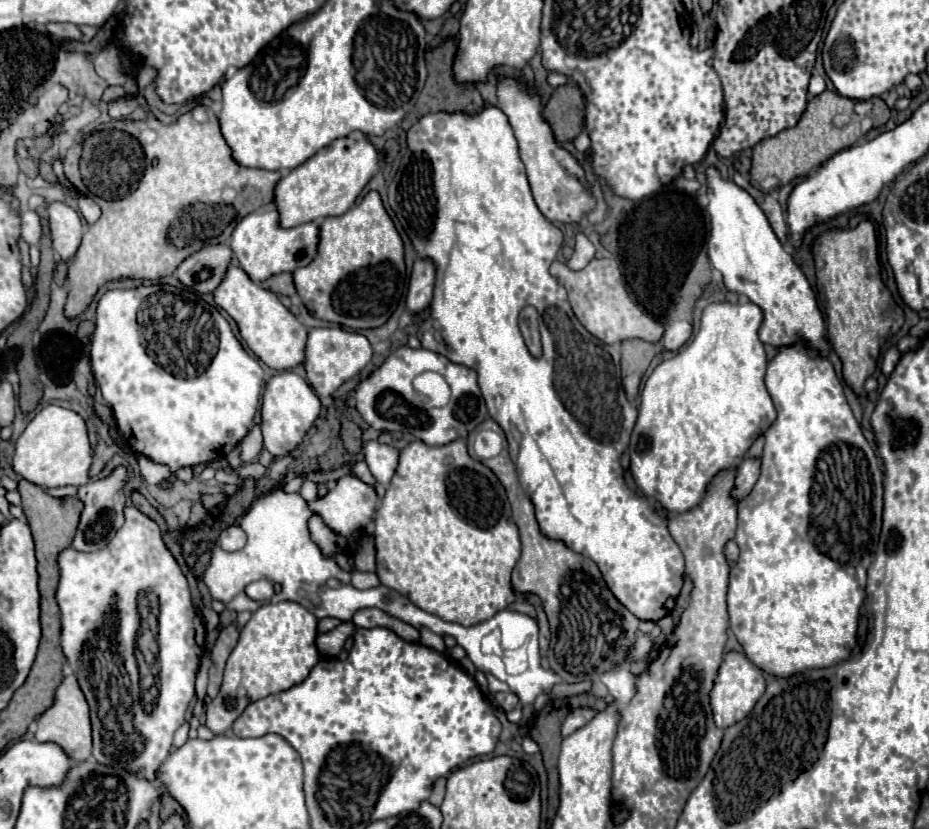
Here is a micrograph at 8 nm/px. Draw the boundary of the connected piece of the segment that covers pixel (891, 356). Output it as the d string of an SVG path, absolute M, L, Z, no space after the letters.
M890 345L888 351L884 353L882 357L882 373L888 377L888 371L892 371L892 367L896 365L896 359L900 359L900 353L898 353L898 347L896 345Z

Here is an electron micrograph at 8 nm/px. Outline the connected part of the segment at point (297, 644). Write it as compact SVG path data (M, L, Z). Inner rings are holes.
M294 601L266 603L254 611L250 621L240 629L238 645L226 661L220 693L206 707L206 727L220 735L232 727L234 719L244 711L248 703L302 683L310 669L318 663L316 625L318 619L306 607Z

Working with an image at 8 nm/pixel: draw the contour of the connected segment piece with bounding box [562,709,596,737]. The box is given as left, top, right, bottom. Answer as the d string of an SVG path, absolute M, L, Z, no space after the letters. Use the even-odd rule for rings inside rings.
M574 709L574 711L566 717L566 723L562 723L562 735L564 735L564 737L572 735L576 729L582 727L582 723L588 723L594 715L596 715L596 711L592 711L592 709Z

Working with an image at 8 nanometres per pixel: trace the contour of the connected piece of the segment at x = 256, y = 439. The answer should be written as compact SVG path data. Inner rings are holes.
M255 424L254 427L250 429L250 433L246 435L239 445L241 447L241 461L254 461L254 459L260 455L260 451L264 449L260 424Z

